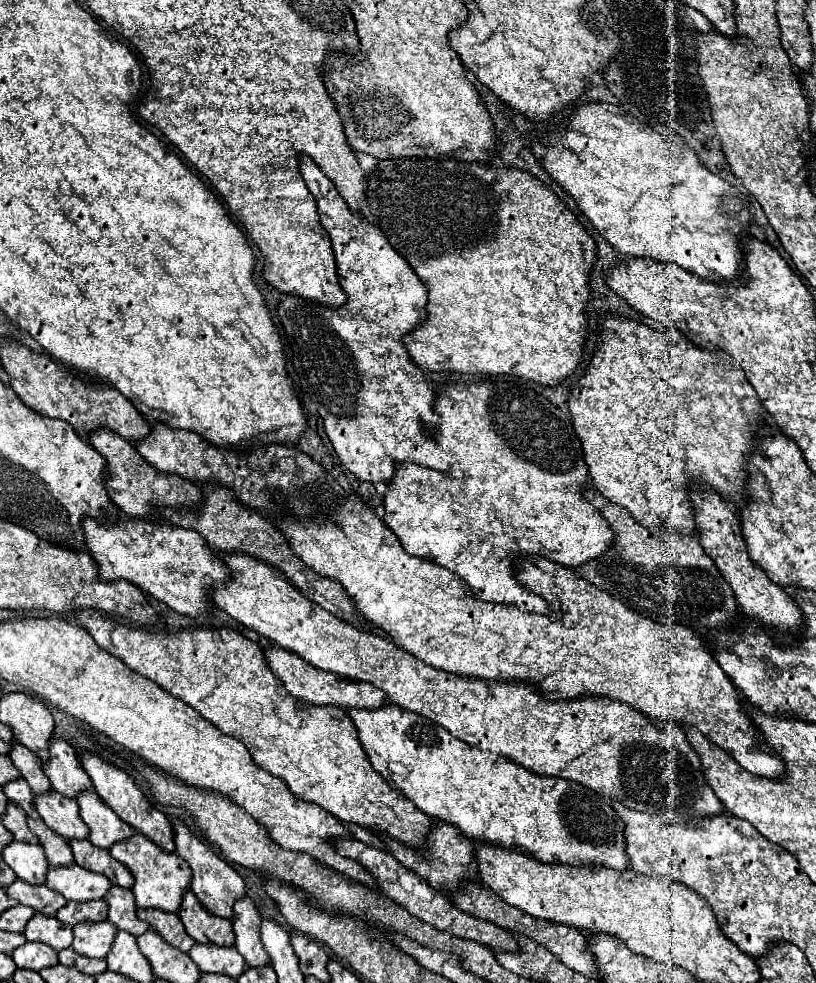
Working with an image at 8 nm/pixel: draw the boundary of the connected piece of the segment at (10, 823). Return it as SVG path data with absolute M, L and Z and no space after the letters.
M8 802L8 810L6 814L2 816L2 824L12 832L14 840L20 840L20 842L38 842L38 836L34 836L26 824L26 812L22 812L22 808L18 808L16 804Z

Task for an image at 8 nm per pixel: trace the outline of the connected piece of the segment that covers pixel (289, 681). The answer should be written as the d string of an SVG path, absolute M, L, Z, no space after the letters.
M270 646L270 648L264 650L264 658L266 658L272 674L278 676L278 680L282 680L282 684L288 688L288 692L296 698L310 702L310 704L316 704L316 706L334 704L334 706L340 706L340 708L380 708L386 702L384 692L378 690L376 686L372 686L368 682L348 680L348 678L342 678L338 674L314 668L312 664L308 664L300 656L292 654L290 650Z

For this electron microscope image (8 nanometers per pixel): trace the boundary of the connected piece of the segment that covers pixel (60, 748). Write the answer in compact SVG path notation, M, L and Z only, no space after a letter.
M64 740L50 742L50 760L44 762L44 766L52 788L64 796L76 798L80 792L94 788L90 776L78 760L76 750Z

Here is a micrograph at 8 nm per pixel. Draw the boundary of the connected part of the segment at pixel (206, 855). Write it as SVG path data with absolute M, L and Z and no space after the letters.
M174 820L172 826L174 826L176 852L178 852L180 858L184 858L184 860L190 864L190 868L192 868L192 872L194 872L192 886L190 886L192 892L196 894L196 898L202 902L202 906L204 906L206 910L210 910L212 914L216 914L216 916L220 916L220 918L232 920L232 916L234 916L234 908L232 908L234 902L246 896L244 880L238 876L238 872L236 872L232 866L228 866L222 858L218 858L208 844L196 840L196 838L192 836L192 832L190 832L182 822Z

